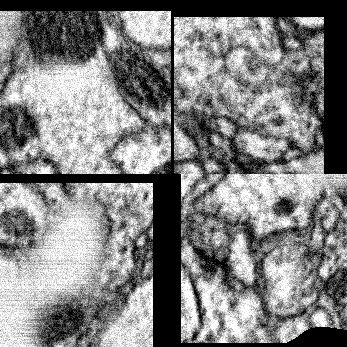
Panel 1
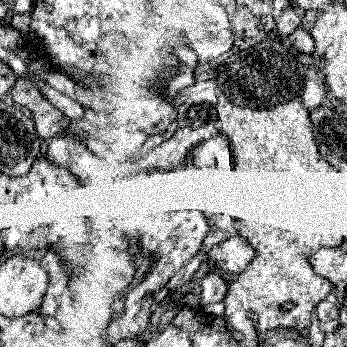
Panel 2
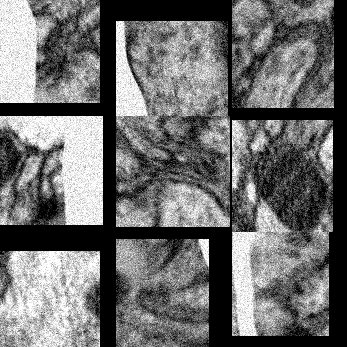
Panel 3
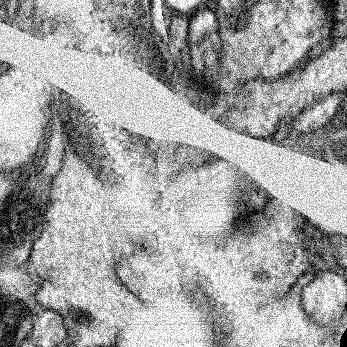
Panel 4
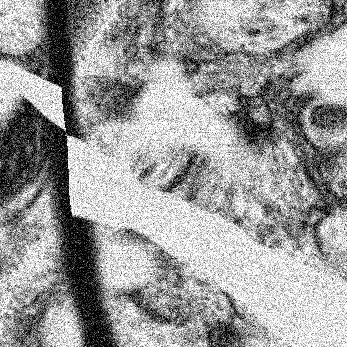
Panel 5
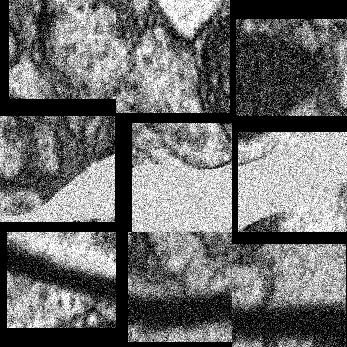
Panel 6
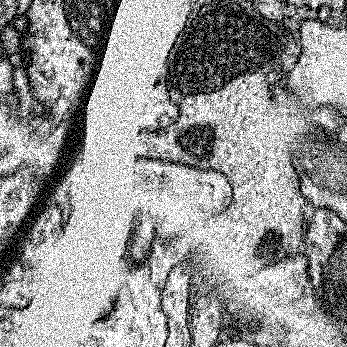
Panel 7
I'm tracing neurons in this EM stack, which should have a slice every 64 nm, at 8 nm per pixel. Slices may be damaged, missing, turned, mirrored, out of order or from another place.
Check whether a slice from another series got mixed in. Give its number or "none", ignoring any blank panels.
none

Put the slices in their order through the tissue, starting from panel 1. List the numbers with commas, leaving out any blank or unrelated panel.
1, 2, 3, 4, 5, 6, 7

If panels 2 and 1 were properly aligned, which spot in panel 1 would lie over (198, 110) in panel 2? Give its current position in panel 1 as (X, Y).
(13, 119)

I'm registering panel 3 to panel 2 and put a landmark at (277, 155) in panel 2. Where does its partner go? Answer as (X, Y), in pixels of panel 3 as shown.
(54, 294)

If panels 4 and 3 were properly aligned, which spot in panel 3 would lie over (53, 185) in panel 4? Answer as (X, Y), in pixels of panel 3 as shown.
(253, 215)

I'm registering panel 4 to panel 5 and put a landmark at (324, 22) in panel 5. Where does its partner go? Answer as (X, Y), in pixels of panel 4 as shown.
(325, 37)

